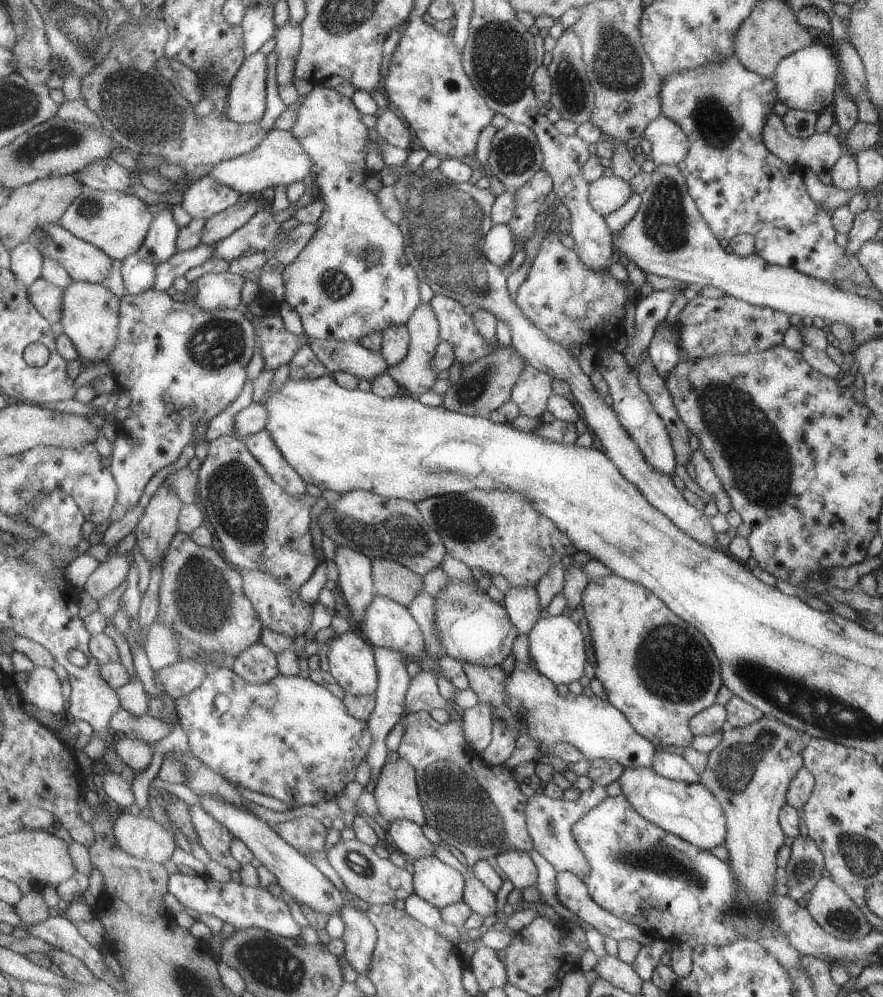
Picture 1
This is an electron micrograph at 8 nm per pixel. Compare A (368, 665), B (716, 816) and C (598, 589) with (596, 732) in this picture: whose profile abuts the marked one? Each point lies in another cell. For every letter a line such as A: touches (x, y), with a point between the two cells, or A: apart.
A: apart
B: touches (636, 767)
C: touches (629, 723)

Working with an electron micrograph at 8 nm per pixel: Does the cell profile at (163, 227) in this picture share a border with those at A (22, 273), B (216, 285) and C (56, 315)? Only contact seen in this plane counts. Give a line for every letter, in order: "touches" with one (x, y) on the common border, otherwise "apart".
A: apart
B: apart
C: apart

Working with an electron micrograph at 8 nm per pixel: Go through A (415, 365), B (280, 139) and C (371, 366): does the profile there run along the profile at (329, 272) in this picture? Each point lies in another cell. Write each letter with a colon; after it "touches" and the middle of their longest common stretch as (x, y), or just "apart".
A: touches (413, 312)
B: touches (305, 150)
C: touches (335, 338)

